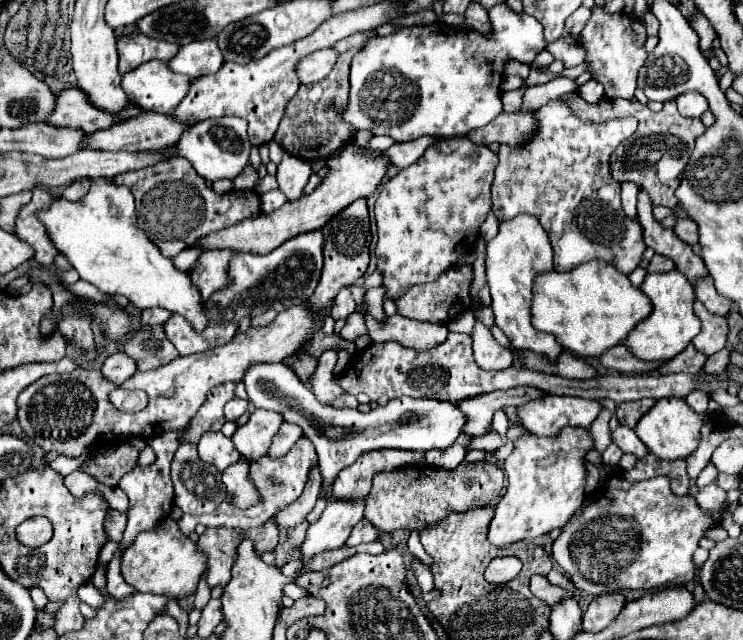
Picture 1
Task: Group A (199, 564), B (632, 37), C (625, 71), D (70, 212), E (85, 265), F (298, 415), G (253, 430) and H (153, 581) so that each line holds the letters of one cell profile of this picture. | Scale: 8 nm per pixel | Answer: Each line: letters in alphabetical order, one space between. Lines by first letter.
A H
B C
D E
F
G

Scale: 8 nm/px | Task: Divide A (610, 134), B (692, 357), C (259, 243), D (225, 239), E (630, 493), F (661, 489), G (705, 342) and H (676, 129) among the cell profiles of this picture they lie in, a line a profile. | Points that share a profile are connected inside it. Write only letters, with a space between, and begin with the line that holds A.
A
B
C D
E F
G
H

